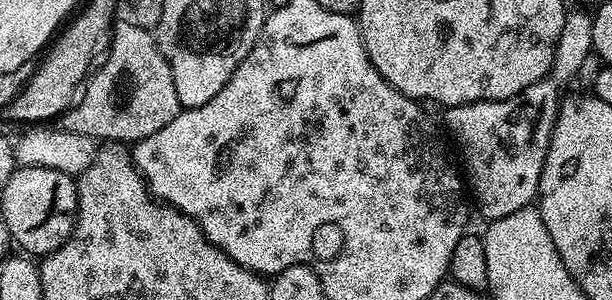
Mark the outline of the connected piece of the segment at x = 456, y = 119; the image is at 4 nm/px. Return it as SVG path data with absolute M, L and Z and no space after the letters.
M574 26L565 27L561 30L550 72L519 96L508 100L452 104L446 109L447 128L459 143L459 152L467 163L470 191L473 196L475 191L479 212L487 216L488 221L505 218L505 214L513 214L513 210L529 208L536 203L551 131L559 116L559 91L582 70L589 57L588 44L588 37L579 36Z

